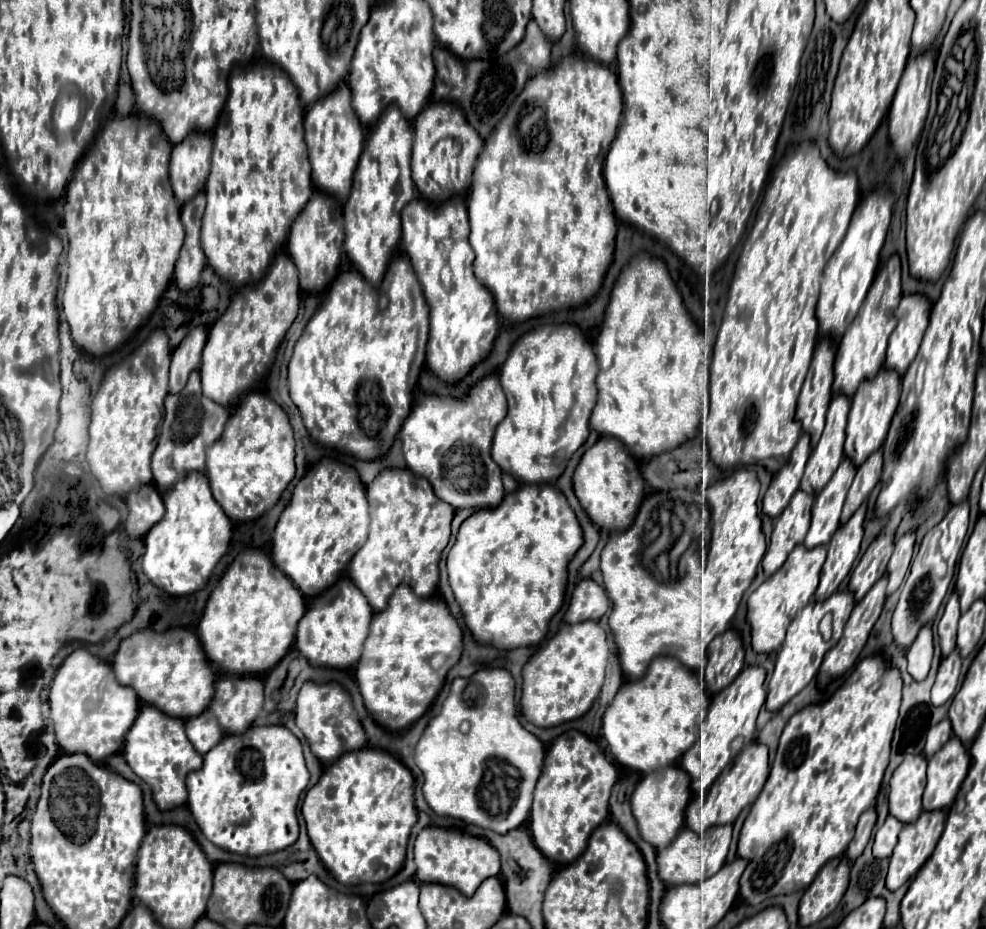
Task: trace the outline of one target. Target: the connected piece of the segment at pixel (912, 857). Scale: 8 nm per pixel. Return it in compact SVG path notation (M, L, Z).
M924 811L916 823L904 825L898 845L890 857L886 887L896 891L910 881L932 855L946 823L944 811Z

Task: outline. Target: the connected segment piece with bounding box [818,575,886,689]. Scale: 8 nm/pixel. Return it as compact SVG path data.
M886 575L870 589L870 593L866 593L866 597L864 597L862 601L858 601L858 603L854 605L854 611L852 611L852 615L850 615L850 619L848 619L848 623L846 623L846 627L844 627L842 639L826 653L826 657L824 657L824 661L822 661L822 667L820 667L820 673L818 673L818 687L820 687L820 689L828 687L834 679L842 677L846 671L850 671L850 669L856 665L858 655L860 655L860 651L864 649L864 645L866 645L866 641L868 641L868 635L870 635L870 631L872 631L872 625L874 625L876 619L880 617L880 611L882 611L884 601L886 601Z

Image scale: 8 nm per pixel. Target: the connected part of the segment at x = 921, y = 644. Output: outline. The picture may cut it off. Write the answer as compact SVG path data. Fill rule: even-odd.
M930 625L920 629L918 639L906 653L906 659L908 659L908 673L916 681L924 681L932 665L932 629Z

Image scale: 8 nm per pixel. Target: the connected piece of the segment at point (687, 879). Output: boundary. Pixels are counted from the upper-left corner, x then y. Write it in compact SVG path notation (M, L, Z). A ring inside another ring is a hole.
M720 825L718 829L708 829L706 835L702 837L684 827L666 849L658 851L658 875L662 877L666 887L694 885L698 881L706 881L706 877L718 873L718 869L722 869L722 865L726 863L730 841L732 841L732 825Z

